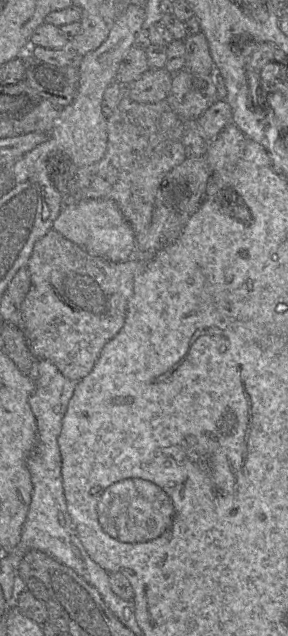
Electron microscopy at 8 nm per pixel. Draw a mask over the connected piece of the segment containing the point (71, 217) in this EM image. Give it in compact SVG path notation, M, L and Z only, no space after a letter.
M89 199L64 205L52 229L90 254L111 262L130 260L136 249L135 233L112 200Z

